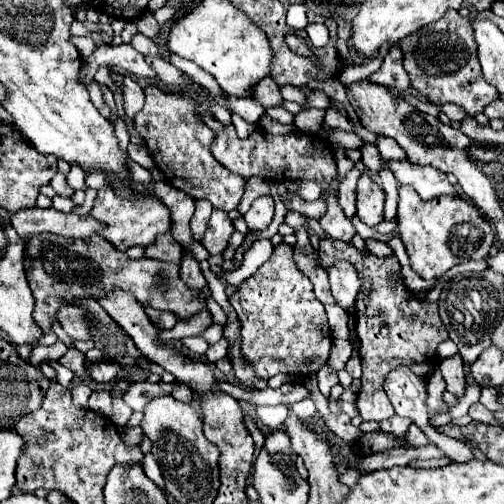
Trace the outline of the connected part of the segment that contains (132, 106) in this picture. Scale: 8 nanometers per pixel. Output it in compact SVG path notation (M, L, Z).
M124 75L122 81L122 99L124 99L124 111L128 117L134 117L142 105L144 105L144 93L142 93L142 85L134 79Z

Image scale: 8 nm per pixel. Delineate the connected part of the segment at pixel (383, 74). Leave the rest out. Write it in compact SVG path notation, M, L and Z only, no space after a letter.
M388 51L384 55L382 67L374 75L370 75L370 81L394 89L396 93L406 93L410 89L410 79L402 67L402 51Z

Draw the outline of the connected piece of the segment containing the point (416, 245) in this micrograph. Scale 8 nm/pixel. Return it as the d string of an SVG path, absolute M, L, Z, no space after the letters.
M402 185L398 191L398 229L410 265L422 279L438 279L458 263L488 257L496 233L492 233L492 225L488 225L488 219L474 203L462 197L436 197L432 201L422 201L408 185Z

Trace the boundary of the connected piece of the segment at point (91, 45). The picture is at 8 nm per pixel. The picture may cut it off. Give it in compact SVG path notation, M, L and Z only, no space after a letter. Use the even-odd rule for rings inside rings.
M72 37L72 43L80 49L80 55L82 55L82 57L92 55L94 49L96 49L96 43L94 43L90 37Z

